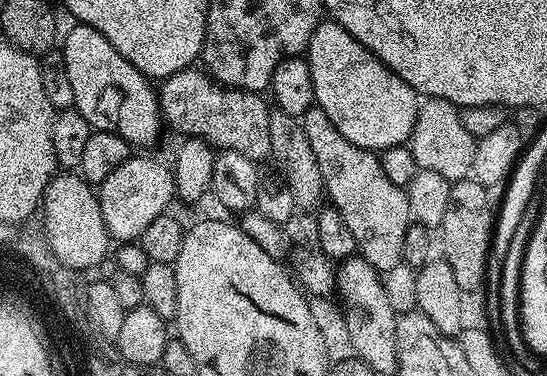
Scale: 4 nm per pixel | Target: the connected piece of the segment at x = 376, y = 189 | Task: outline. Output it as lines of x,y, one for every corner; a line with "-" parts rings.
314,104
310,107
302,121
318,169
322,172
327,201
342,216
342,220
346,220
346,228
350,228
350,233
354,235
359,257
365,258
374,269
381,272
394,268
394,264
403,261
403,240
408,227
413,223
405,187
392,183
386,172
382,172
380,159
373,151
358,148
358,144
350,144
350,140
346,140
346,136
334,128
330,116
326,116
320,106

